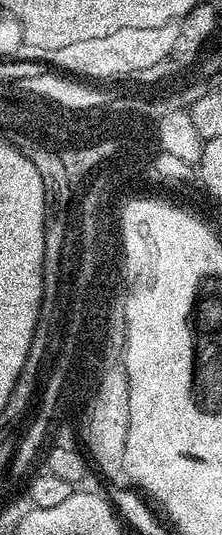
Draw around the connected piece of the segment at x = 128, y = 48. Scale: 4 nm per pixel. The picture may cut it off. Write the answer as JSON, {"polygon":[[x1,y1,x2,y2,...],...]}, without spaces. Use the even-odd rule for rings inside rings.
{"polygon":[[171,21,162,28,122,28,101,39,84,40,68,49,56,48,45,50,44,57,54,65,86,77,128,77,138,71,158,63,174,47,178,39,179,22]]}

